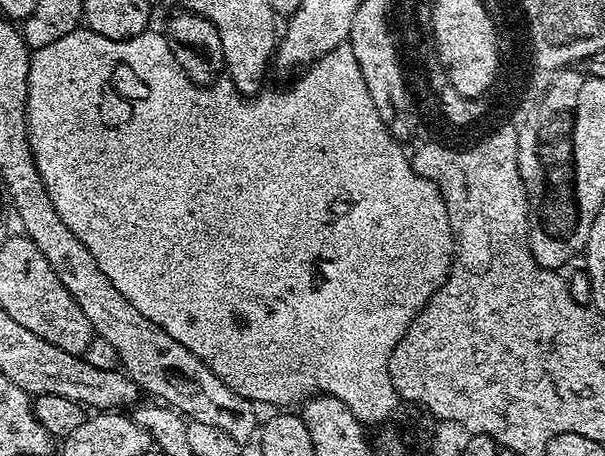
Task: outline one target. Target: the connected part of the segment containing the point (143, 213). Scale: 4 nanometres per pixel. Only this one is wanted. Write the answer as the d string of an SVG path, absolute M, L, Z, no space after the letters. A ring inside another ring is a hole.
M77 28L74 32L62 36L62 40L54 40L54 44L46 44L46 48L31 51L30 76L28 77L28 143L32 149L38 172L42 176L42 184L46 184L46 192L50 196L58 216L62 216L66 228L70 228L70 232L74 232L74 236L78 236L78 240L82 240L82 244L86 244L86 248L90 248L90 256L94 256L94 260L98 260L98 268L102 268L102 272L108 277L110 284L114 284L114 288L118 288L118 292L122 292L122 296L126 296L126 300L130 300L130 304L134 304L134 308L138 308L138 312L142 312L142 316L146 316L146 320L154 320L154 324L158 324L158 328L170 332L170 336L174 336L174 340L178 340L178 344L190 348L190 352L194 352L194 356L202 359L210 368L210 372L214 372L214 376L218 376L218 380L222 380L230 388L234 388L234 392L238 392L244 398L252 399L253 403L269 402L270 405L276 406L272 408L288 408L291 407L288 406L291 402L300 404L317 394L334 396L338 400L342 400L342 404L346 404L346 408L372 406L372 390L364 390L364 382L380 382L378 380L378 364L388 364L398 340L402 340L402 336L406 336L406 328L410 328L410 324L416 319L418 312L422 312L422 308L430 300L433 290L438 289L452 273L454 239L450 228L450 216L446 216L446 204L442 200L442 196L438 196L433 190L433 186L428 185L427 182L414 180L411 170L408 169L404 163L404 158L401 157L400 148L394 144L394 141L388 139L387 134L382 132L380 118L376 116L378 108L374 108L374 100L370 100L370 92L366 89L366 80L362 80L362 68L358 68L358 60L354 60L354 52L347 44L334 48L334 52L330 52L322 60L315 62L313 66L307 67L293 81L297 82L285 94L280 90L265 88L255 97L252 97L240 94L231 78L227 76L221 77L207 86L200 86L197 82L192 82L190 76L186 76L186 72L182 72L182 68L174 60L174 52L170 52L167 37L163 33L152 33L145 32L133 38L115 42L106 36L98 36L93 30Z

